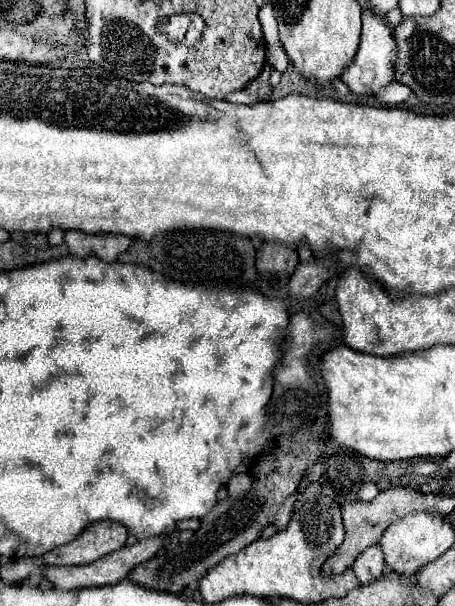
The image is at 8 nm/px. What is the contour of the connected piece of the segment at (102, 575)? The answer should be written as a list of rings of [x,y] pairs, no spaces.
[[[152,537],[152,539],[146,539],[146,541],[138,541],[130,547],[122,547],[114,553],[108,553],[104,557],[100,557],[98,561],[94,563],[88,563],[88,565],[76,565],[76,567],[42,567],[42,575],[58,589],[82,589],[82,587],[102,587],[102,585],[108,585],[108,583],[118,583],[120,579],[124,579],[132,567],[152,559],[156,555],[156,551],[160,549],[162,545],[162,537]]]

